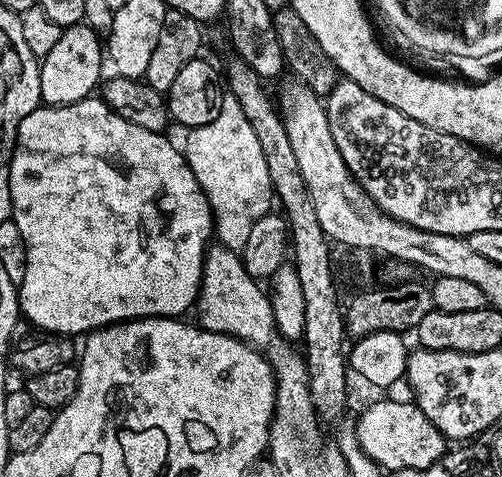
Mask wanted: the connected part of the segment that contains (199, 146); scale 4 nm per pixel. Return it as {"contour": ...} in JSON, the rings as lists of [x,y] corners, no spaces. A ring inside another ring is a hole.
{"contour":[[[226,93],[218,117],[208,125],[192,128],[184,155],[211,207],[219,244],[239,253],[255,222],[269,214],[274,196],[262,145],[236,97]]]}

